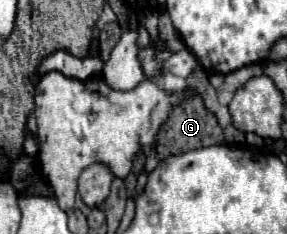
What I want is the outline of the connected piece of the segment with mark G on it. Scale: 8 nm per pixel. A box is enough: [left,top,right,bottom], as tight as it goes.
[156,96,224,160]

